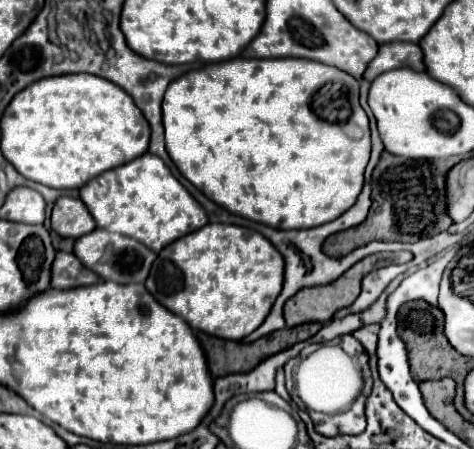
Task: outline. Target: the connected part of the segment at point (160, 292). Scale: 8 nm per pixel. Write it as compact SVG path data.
M208 223L202 229L180 237L178 241L164 247L146 279L146 289L160 301L166 309L180 315L188 321L192 329L240 341L250 335L254 329L262 325L268 317L276 297L282 291L284 283L284 257L276 251L276 247L258 231L238 225L224 223Z

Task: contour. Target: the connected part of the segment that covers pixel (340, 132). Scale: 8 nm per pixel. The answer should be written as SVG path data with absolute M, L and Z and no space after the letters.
M234 57L220 63L204 65L202 69L188 71L174 79L164 95L162 111L164 111L164 129L166 129L166 151L170 159L176 163L178 171L196 185L208 199L222 205L230 213L236 213L240 217L246 217L250 221L258 221L264 225L270 225L274 229L310 229L324 225L336 217L340 217L344 211L348 211L364 185L364 169L370 159L370 125L368 115L358 103L358 89L360 83L330 65L310 61L310 59L246 59L246 57Z

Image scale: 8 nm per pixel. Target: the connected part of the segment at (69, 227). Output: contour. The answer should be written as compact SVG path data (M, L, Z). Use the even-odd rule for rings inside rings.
M60 197L52 209L52 229L60 237L78 239L94 231L96 223L80 199Z

